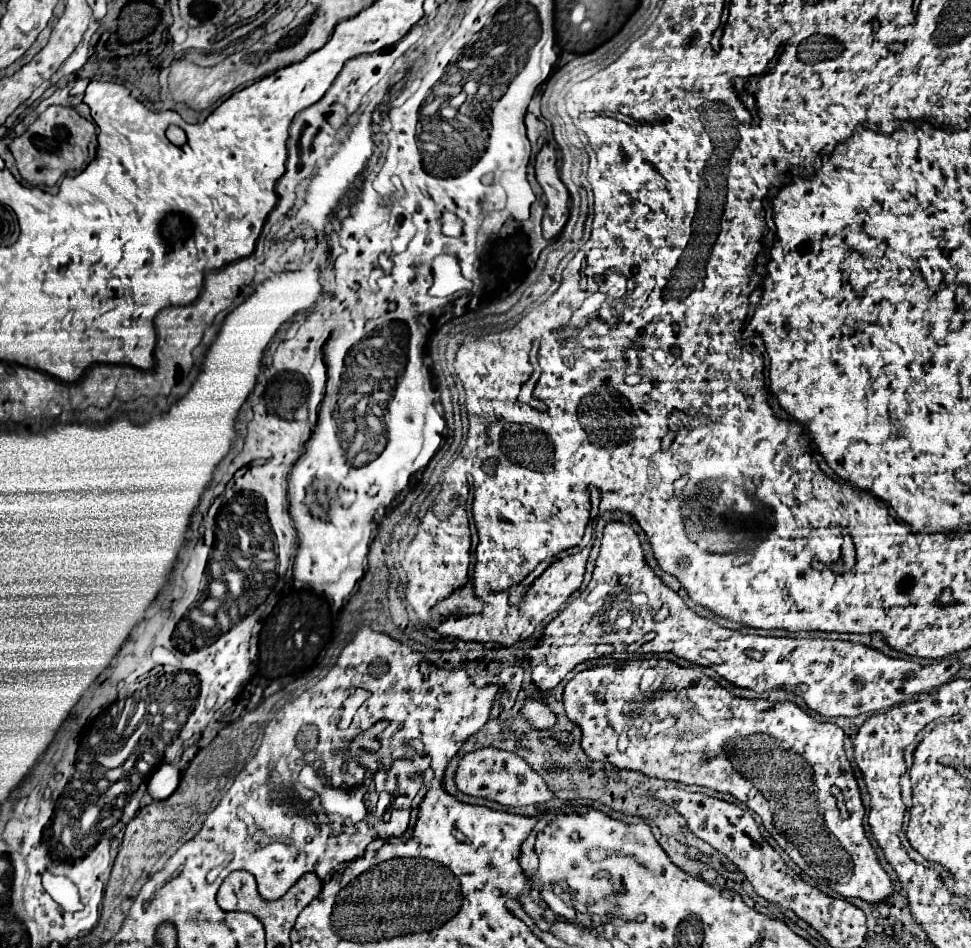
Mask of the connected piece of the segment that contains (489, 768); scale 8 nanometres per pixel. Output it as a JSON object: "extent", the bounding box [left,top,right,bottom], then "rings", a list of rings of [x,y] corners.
{"extent":[454,748,554,806],"rings":[[[480,748],[464,754],[458,760],[454,784],[462,794],[482,796],[502,806],[528,806],[528,804],[540,804],[554,798],[552,792],[542,784],[542,776],[538,772],[534,772],[514,752],[506,752],[498,748]]]}

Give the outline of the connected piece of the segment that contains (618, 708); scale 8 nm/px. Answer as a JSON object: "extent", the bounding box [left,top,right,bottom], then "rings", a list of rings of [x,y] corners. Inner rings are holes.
{"extent":[562,660,896,902],"rings":[[[634,660],[624,668],[596,666],[578,672],[566,684],[562,702],[566,716],[582,730],[580,748],[588,758],[608,762],[614,768],[636,770],[650,778],[708,786],[732,794],[762,818],[764,828],[802,872],[816,884],[828,886],[844,898],[882,902],[896,892],[896,884],[878,864],[876,852],[862,830],[864,806],[844,752],[844,732],[836,724],[816,722],[792,702],[782,704],[730,696],[726,688],[704,676],[698,668],[680,668],[672,662],[670,668],[666,668],[664,660]],[[646,668],[662,668],[662,684],[642,692],[640,682]]]}

